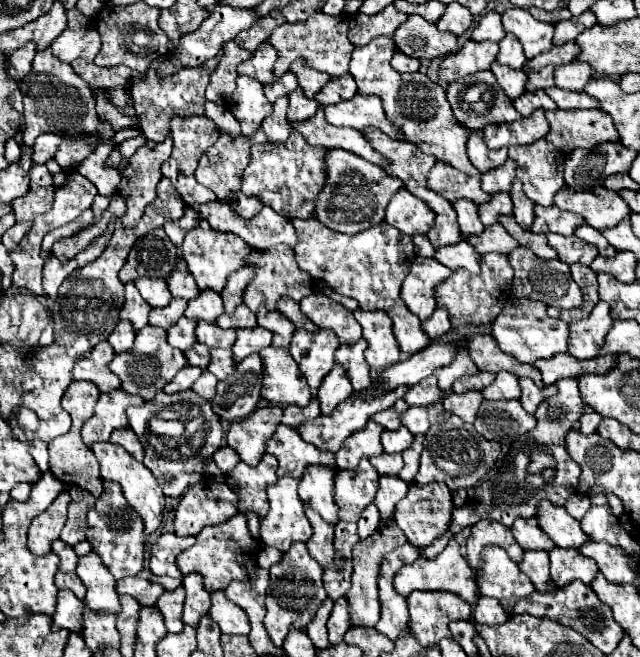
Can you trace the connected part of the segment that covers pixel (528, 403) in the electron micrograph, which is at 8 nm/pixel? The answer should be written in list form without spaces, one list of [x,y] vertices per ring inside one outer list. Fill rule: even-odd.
[[[520,378],[520,388],[522,388],[520,404],[528,412],[536,412],[536,408],[540,406],[540,402],[544,402],[548,396],[552,396],[556,392],[554,386],[550,386],[550,388],[538,388],[530,378]]]

